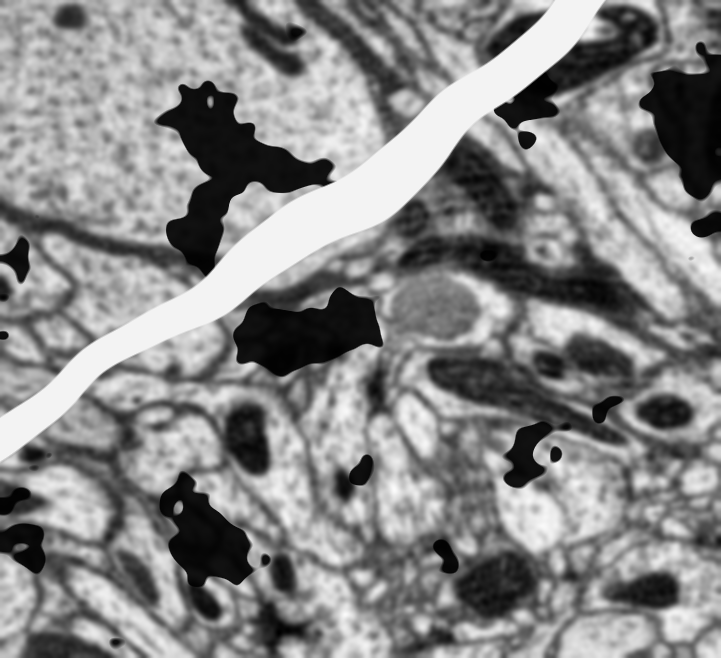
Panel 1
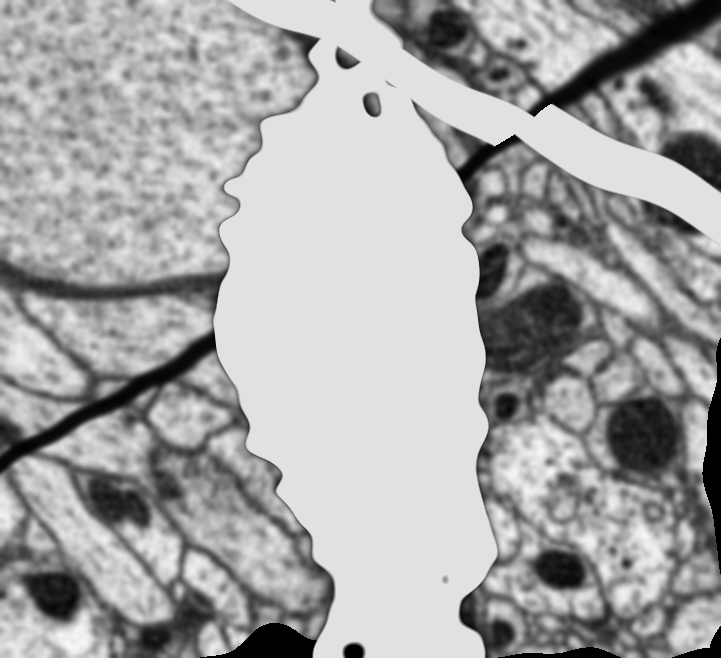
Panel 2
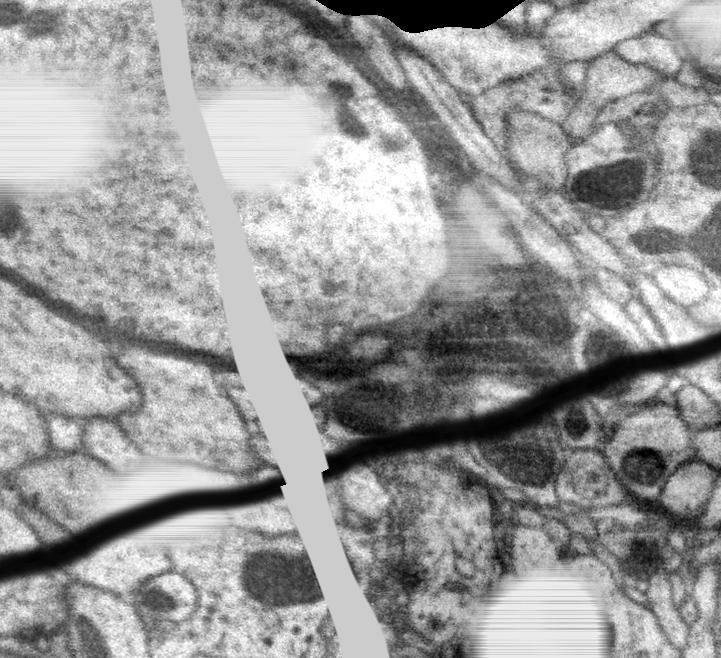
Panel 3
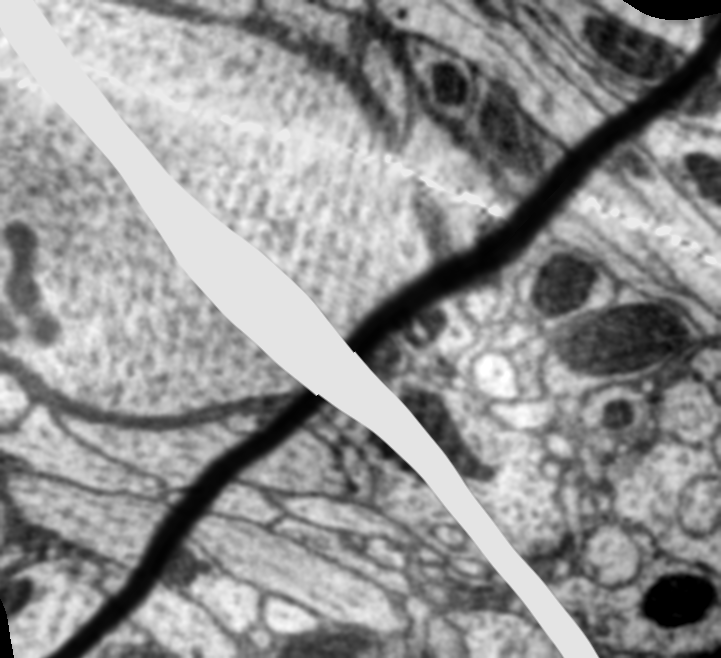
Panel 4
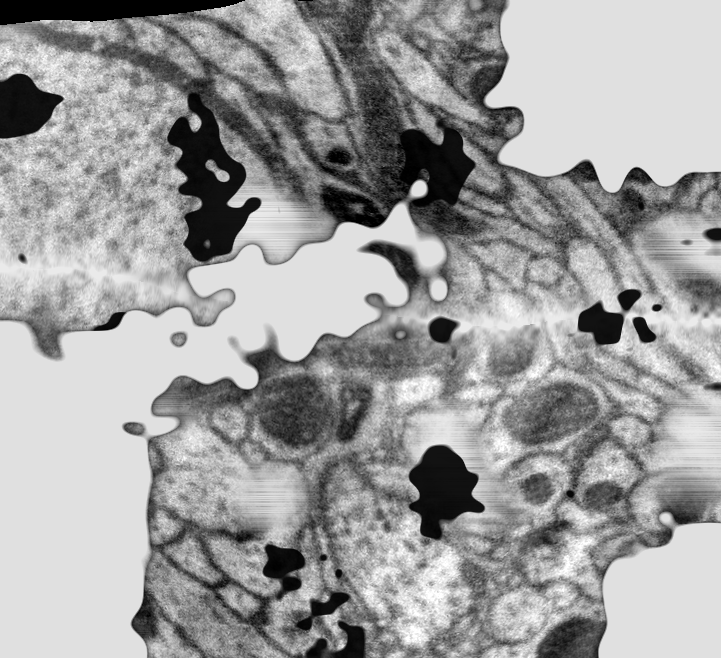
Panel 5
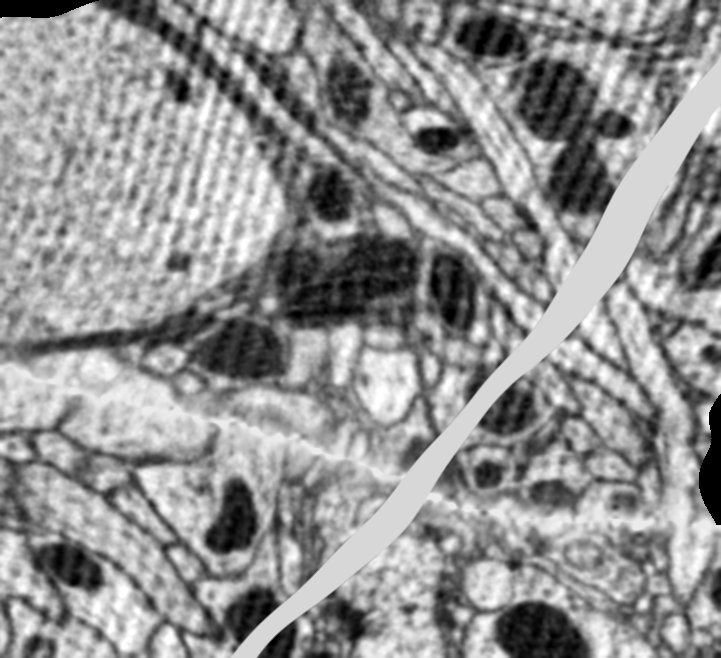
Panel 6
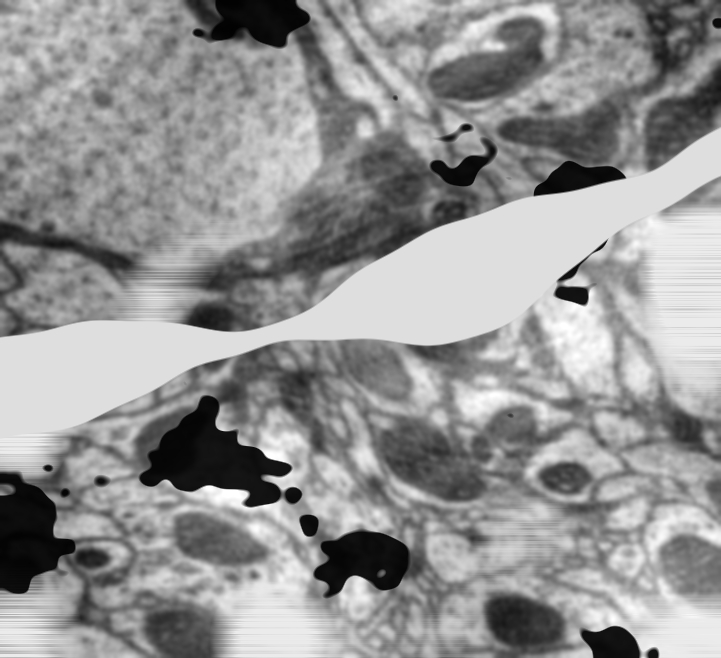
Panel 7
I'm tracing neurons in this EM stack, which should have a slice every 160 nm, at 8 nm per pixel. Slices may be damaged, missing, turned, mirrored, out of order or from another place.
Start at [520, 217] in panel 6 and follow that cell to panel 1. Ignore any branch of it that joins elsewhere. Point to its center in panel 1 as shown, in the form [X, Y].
[668, 187]

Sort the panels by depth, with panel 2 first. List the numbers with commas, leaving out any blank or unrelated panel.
2, 4, 5, 6, 3, 7, 1

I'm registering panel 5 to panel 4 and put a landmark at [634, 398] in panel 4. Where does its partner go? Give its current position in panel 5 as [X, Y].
[544, 473]

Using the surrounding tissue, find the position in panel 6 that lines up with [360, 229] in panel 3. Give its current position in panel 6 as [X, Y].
[211, 198]

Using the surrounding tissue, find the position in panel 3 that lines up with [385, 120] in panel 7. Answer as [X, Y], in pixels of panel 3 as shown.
[528, 227]

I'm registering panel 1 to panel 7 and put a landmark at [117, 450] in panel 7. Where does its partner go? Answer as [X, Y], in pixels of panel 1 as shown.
[209, 427]

